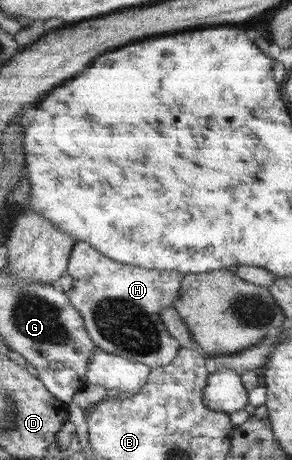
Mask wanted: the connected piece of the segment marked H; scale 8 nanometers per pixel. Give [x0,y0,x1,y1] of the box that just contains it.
[68,242,184,368]

